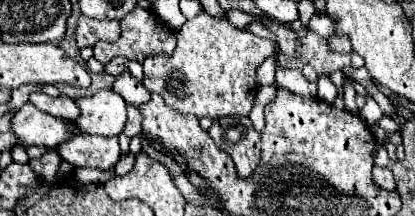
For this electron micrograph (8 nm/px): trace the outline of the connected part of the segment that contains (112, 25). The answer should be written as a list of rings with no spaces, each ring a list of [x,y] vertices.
[[[81,17],[77,25],[77,45],[79,47],[93,47],[97,41],[115,41],[121,35],[119,21],[115,19],[91,19],[91,17]]]

